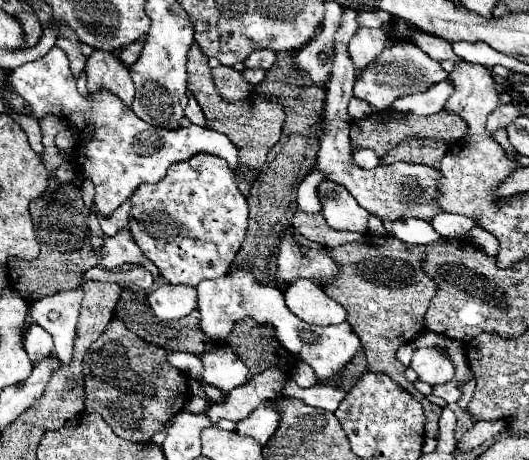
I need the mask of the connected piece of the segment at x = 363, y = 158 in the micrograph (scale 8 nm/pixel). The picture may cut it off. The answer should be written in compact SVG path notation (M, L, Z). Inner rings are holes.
M357 149L353 154L353 163L357 167L361 167L361 169L370 170L375 169L381 163L381 159L373 151L369 151L369 149Z

